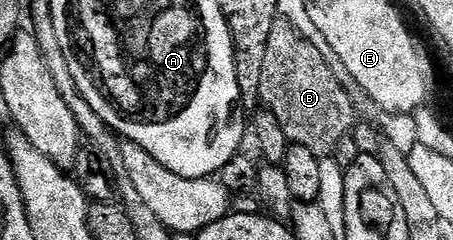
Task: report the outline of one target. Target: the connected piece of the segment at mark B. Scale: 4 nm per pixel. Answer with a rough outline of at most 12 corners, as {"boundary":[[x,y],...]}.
{"boundary":[[291,22],[267,37],[259,94],[290,145],[329,158],[352,93]]}

